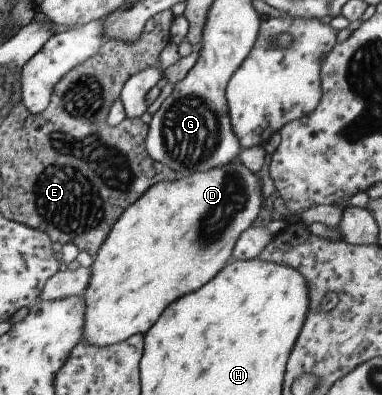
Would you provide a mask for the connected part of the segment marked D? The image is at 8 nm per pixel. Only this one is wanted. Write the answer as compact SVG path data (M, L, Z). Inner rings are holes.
M236 158L224 167L208 171L192 172L192 175L152 185L126 209L110 229L90 265L88 285L80 299L84 301L84 327L80 329L80 341L97 350L110 347L132 335L143 335L164 311L164 307L176 299L191 293L207 283L230 261L230 253L238 235L258 217L264 205L260 191L260 179L250 175Z

